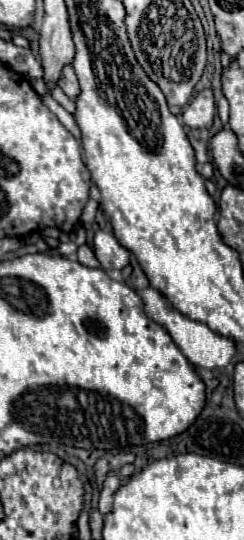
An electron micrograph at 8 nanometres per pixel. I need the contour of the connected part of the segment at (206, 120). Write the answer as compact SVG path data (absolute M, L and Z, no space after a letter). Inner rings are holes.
M202 90L182 112L182 120L190 130L196 130L196 128L208 130L212 126L214 112L216 112L216 104L214 104L212 90Z

